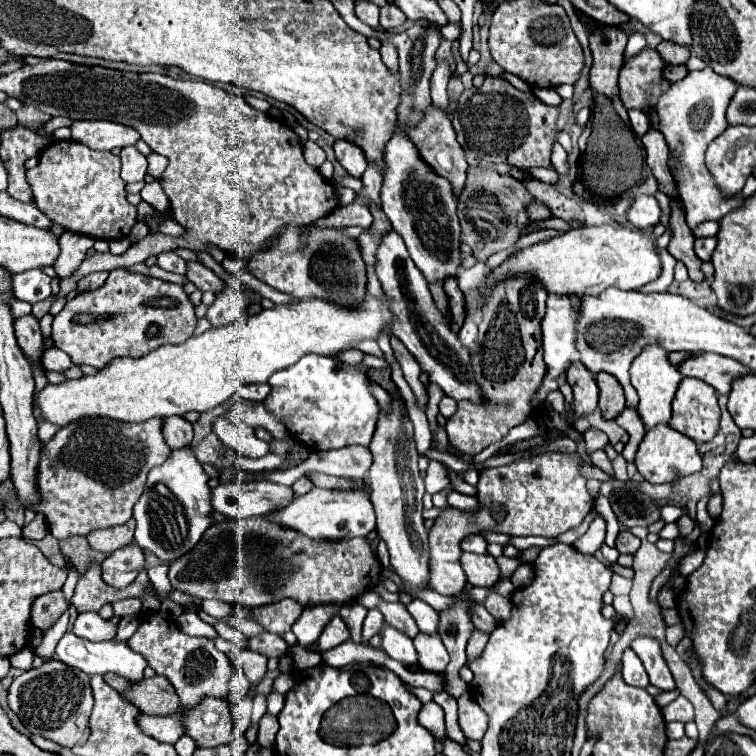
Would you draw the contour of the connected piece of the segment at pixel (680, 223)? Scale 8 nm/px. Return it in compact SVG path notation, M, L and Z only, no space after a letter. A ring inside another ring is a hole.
M671 198L671 214L669 214L669 226L671 226L671 242L669 242L669 252L685 262L687 270L689 270L689 278L699 282L703 280L703 272L701 272L701 260L695 256L693 252L693 242L695 236L687 226L685 220L685 208L683 208L683 200L681 198Z

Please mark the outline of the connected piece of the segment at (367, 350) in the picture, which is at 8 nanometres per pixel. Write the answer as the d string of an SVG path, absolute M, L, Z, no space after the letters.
M365 340L365 342L360 342L359 344L353 346L353 348L357 348L365 354L374 355L376 357L385 359L385 356L376 341Z

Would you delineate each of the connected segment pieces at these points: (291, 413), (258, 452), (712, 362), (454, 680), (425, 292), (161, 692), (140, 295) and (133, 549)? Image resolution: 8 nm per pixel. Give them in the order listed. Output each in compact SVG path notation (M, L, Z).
M307 354L299 358L293 366L279 370L275 372L275 376L271 376L269 380L271 392L263 400L263 406L287 428L291 438L303 442L309 450L331 450L331 448L343 448L351 444L369 446L379 420L379 404L371 392L375 382L369 378L367 372L369 366L365 366L363 362L347 364L337 356Z
M217 416L213 420L213 432L219 436L223 444L233 448L237 454L247 458L261 458L269 452L267 442L257 440L253 428L249 424L235 424L227 416Z
M701 352L701 354L693 354L685 358L679 364L679 372L681 376L693 376L693 378L705 380L719 394L729 394L731 380L751 370L747 370L743 364L739 364L733 358L711 354L711 352Z
M465 586L461 594L453 596L455 602L447 610L439 612L439 636L443 638L443 644L451 656L451 662L445 670L447 674L445 692L449 692L455 698L467 692L467 684L459 680L459 668L467 662L465 646L475 630L471 622L471 612L477 602L469 596L469 592L471 592L471 586Z
M393 230L381 240L381 246L377 250L377 278L383 286L383 292L391 292L391 296L395 296L395 312L399 312L395 336L417 358L421 368L429 372L429 380L439 384L443 392L457 402L459 400L479 402L481 392L473 380L469 350L461 346L457 334L451 332L451 326L439 324L439 316L431 312L431 294L427 280L411 260L401 236Z
M105 674L107 684L115 686L115 690L123 692L127 700L131 700L141 712L153 714L153 716L169 716L179 712L179 696L175 694L175 688L171 688L171 682L167 682L163 676L145 678L143 684L137 684L131 688L127 680L119 674Z
M121 268L109 272L109 278L101 288L77 294L73 300L69 300L53 320L51 338L55 340L57 348L69 354L73 364L91 364L93 368L103 368L117 356L141 358L163 344L183 344L193 336L195 328L195 306L191 304L189 294L183 290L183 286L143 274L129 274Z
M131 542L109 554L103 560L101 568L103 568L103 580L109 586L127 588L145 568L145 552L137 542Z

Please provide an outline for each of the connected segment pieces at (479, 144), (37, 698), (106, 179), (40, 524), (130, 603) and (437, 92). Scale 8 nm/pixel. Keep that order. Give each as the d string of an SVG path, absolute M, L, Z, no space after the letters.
M487 76L481 88L465 90L459 98L457 110L451 118L457 142L473 150L485 162L507 162L517 168L549 166L551 146L557 138L555 132L557 108L545 106L531 92L521 92L503 78Z
M49 660L43 666L17 676L9 688L7 702L31 734L43 736L67 748L81 746L89 738L89 716L93 710L89 680L91 676L83 670L67 666L61 660Z
M65 140L47 146L41 152L41 162L35 170L53 170L53 188L31 188L35 204L53 224L59 224L75 234L103 240L129 236L131 226L137 222L137 208L127 202L125 182L119 176L119 156L113 152L97 152L79 142Z
M35 516L35 520L27 526L23 526L23 536L29 540L41 540L47 534L47 524L41 516Z
M127 598L127 600L119 600L113 604L113 614L119 618L139 614L139 612L141 612L141 600L137 598Z
M437 62L437 68L431 76L431 100L437 110L449 114L449 96L447 96L447 82L451 78L451 70L445 62Z

